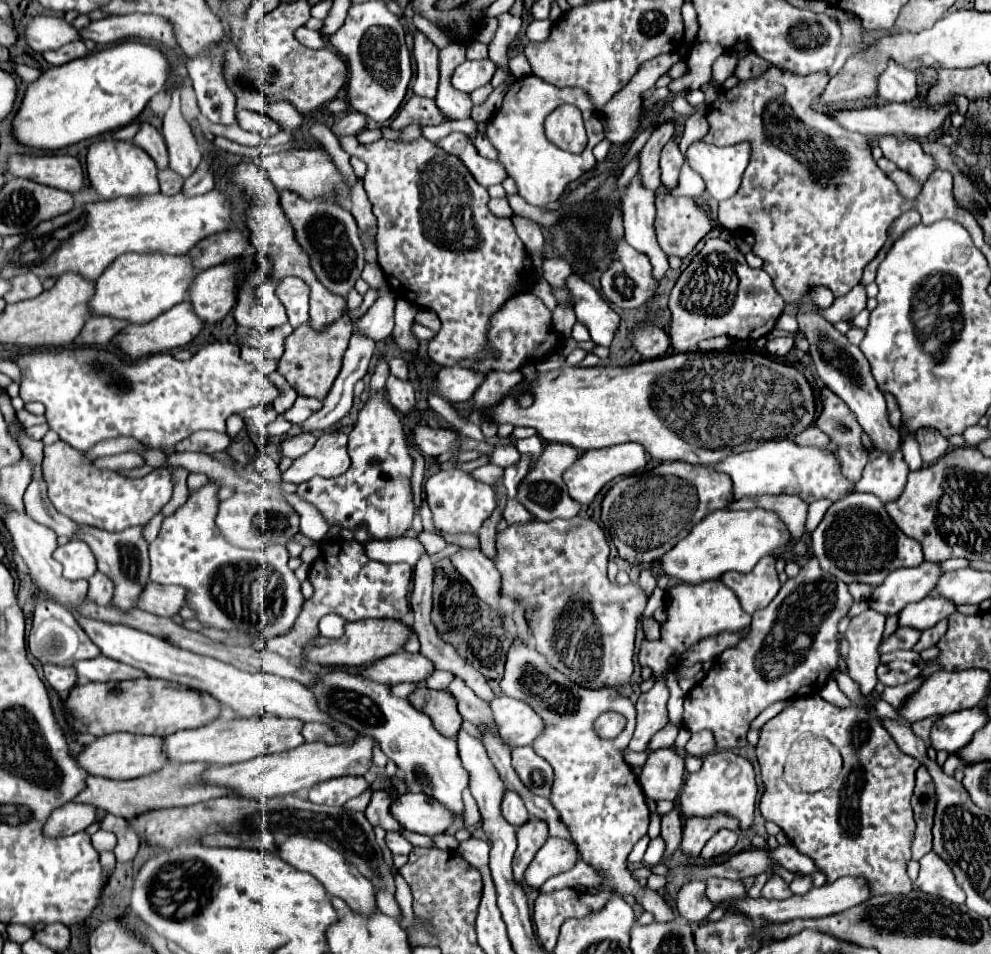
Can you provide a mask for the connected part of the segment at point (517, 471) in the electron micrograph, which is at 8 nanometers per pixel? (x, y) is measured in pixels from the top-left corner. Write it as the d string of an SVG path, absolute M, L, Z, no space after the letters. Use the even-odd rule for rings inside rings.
M521 455L521 459L519 459L515 465L509 465L509 467L505 469L505 479L503 479L503 483L505 483L505 487L507 487L509 497L515 497L519 481L521 481L521 479L527 475L527 471L529 471L529 463L531 463L531 455Z

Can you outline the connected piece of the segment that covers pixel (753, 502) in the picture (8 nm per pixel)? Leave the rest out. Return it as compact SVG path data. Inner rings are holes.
M761 495L761 497L743 497L739 501L733 501L727 509L729 511L741 511L741 509L753 509L753 507L765 507L779 513L779 517L785 521L787 529L795 539L799 539L805 533L805 515L807 515L807 503L795 495Z

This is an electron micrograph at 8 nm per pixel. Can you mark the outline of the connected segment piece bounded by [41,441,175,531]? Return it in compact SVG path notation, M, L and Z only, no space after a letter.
M57 441L45 447L43 477L47 481L47 497L53 507L75 523L95 525L105 531L123 531L127 527L145 527L171 501L175 477L167 469L155 469L141 479L125 479L109 469L95 469L85 461L83 453L71 445Z

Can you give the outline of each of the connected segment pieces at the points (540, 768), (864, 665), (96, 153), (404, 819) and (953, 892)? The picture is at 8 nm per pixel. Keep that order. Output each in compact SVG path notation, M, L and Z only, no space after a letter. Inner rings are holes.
M517 747L513 751L513 769L519 773L521 781L531 789L531 793L551 797L553 767L531 747Z
M873 609L863 611L861 615L851 617L849 629L845 633L849 641L847 653L847 673L859 685L861 693L867 697L875 685L875 669L879 665L879 645L883 635L885 617Z
M103 139L93 143L87 153L87 177L91 189L105 201L117 197L139 197L139 195L159 193L155 161L151 161L151 157L143 153L143 149L135 149L127 141Z
M423 793L399 795L391 805L391 815L409 831L439 835L455 821L455 813Z
M935 851L921 857L919 863L921 863L921 871L919 877L913 881L915 891L939 895L951 903L965 903L963 889L959 889L951 869L945 865L943 859L937 857Z

